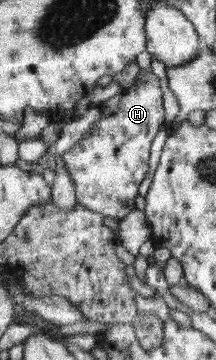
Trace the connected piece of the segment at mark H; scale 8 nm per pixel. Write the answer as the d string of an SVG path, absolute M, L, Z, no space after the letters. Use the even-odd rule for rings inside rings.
M140 70L135 84L128 90L123 88L102 108L103 119L99 119L87 138L79 141L69 152L63 154L62 160L67 173L77 186L78 204L87 206L93 212L122 219L137 208L137 199L141 183L150 170L150 157L153 141L161 128L165 127L165 108L163 108L162 82L152 70Z

